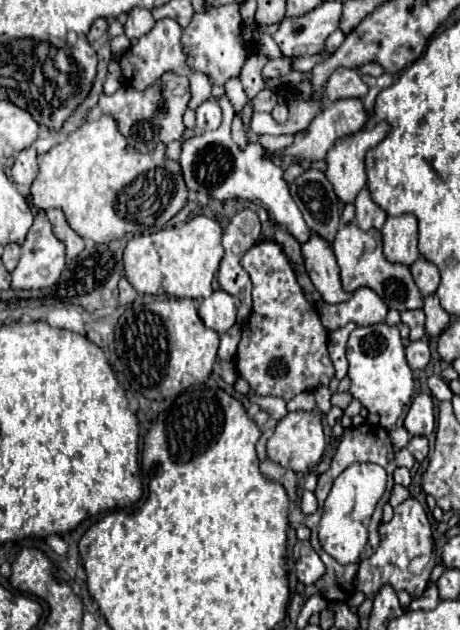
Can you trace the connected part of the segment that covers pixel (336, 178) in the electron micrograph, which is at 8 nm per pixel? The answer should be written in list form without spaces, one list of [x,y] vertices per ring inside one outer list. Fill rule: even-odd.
[[[378,123],[374,129],[360,129],[358,133],[340,139],[328,151],[326,177],[344,205],[354,203],[358,191],[366,185],[364,155],[368,149],[378,145],[388,131],[390,127],[386,123]]]

